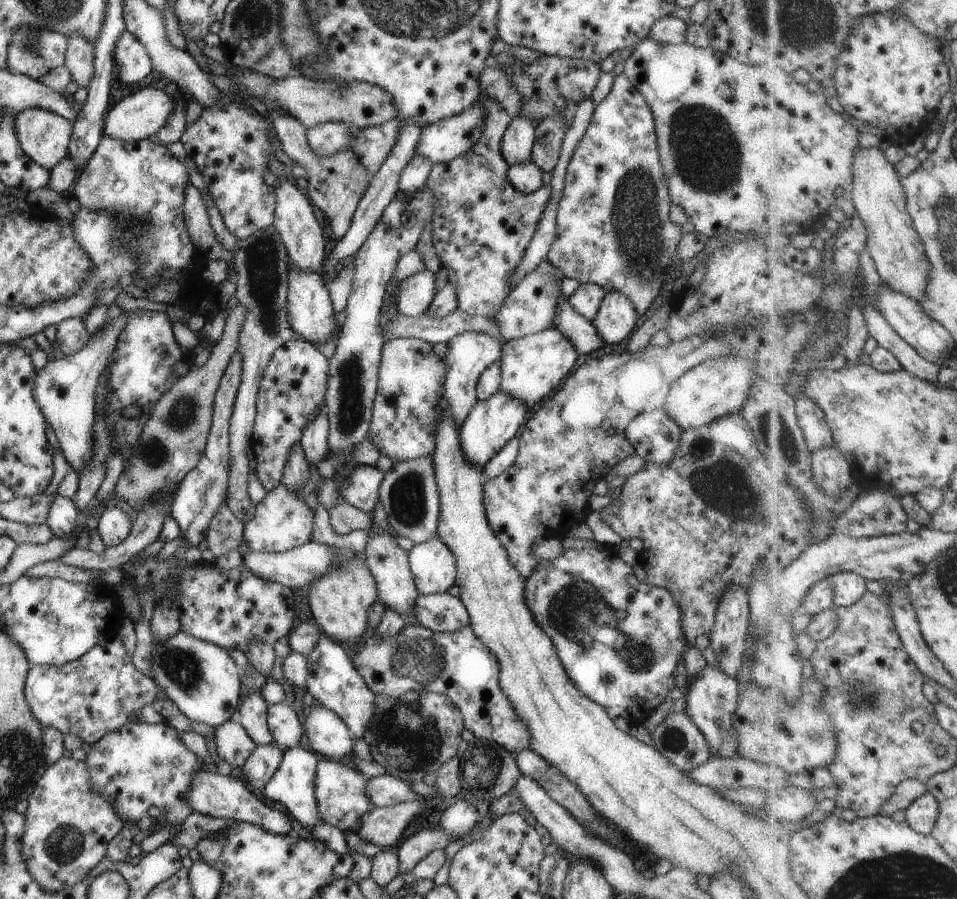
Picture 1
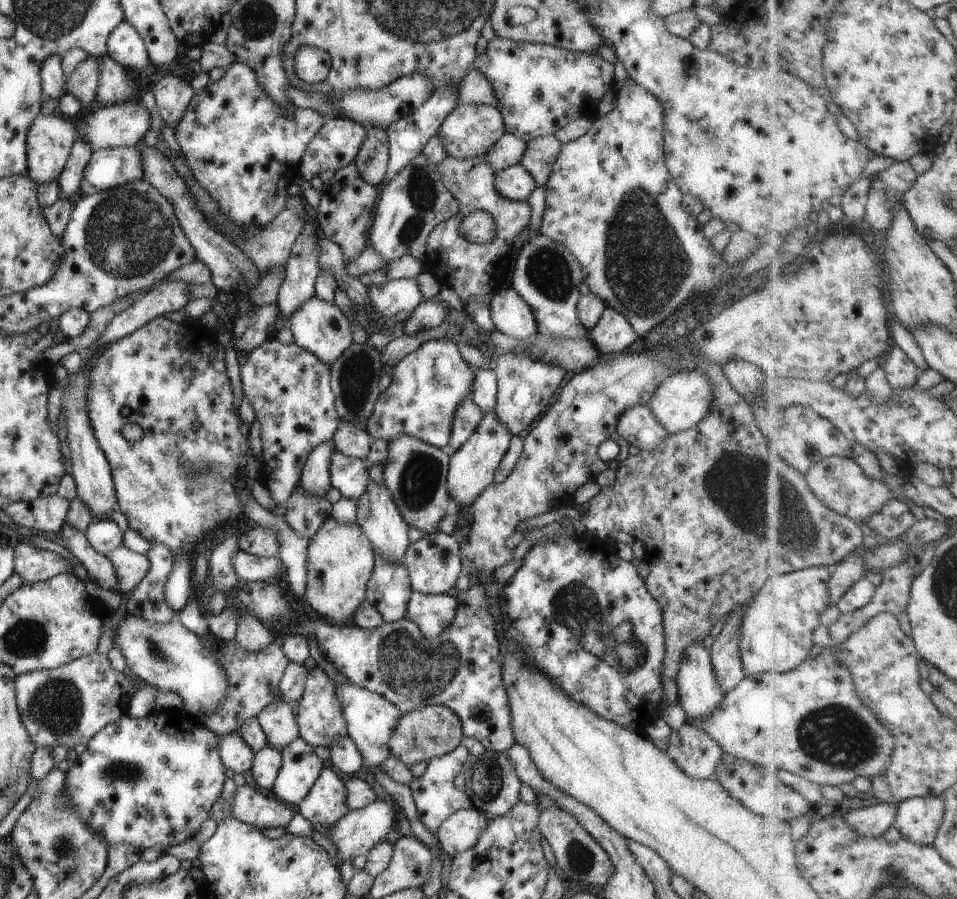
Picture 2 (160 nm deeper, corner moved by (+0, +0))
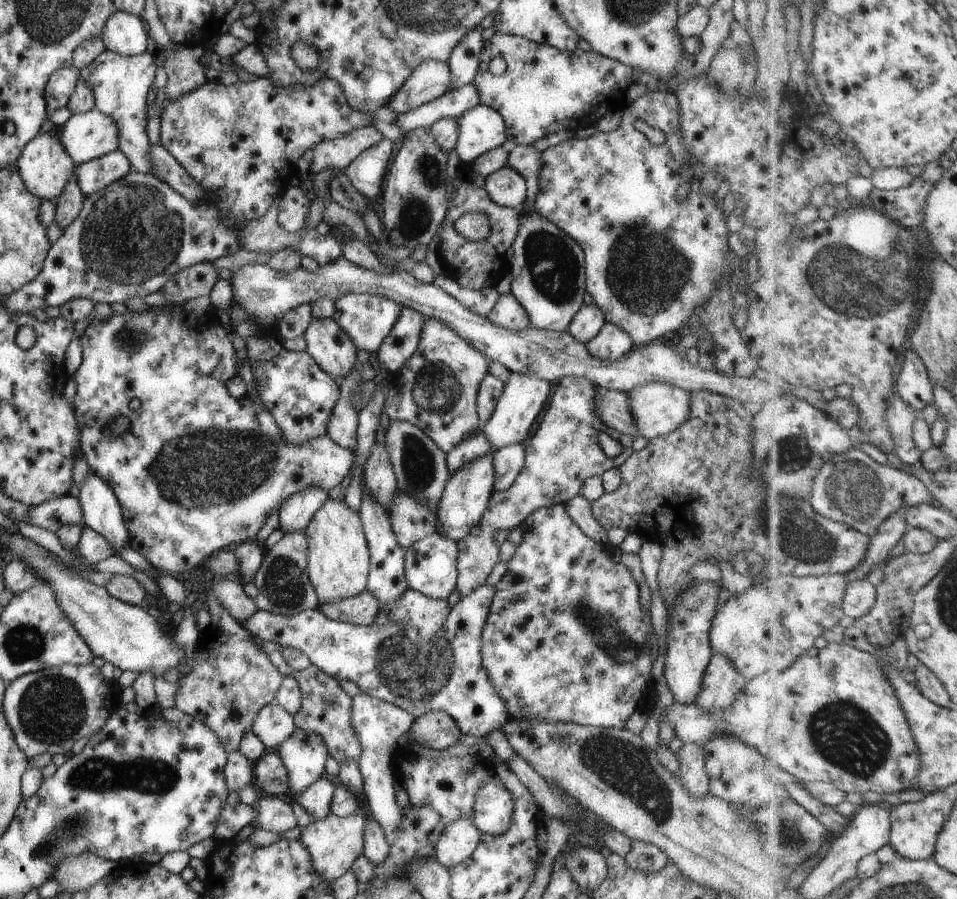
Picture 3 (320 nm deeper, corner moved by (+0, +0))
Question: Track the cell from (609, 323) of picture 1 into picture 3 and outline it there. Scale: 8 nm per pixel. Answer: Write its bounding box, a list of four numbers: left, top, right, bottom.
[584,323,631,361]

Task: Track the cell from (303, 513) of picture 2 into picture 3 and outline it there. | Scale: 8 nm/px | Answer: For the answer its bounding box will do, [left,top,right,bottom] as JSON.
[251,531,319,617]

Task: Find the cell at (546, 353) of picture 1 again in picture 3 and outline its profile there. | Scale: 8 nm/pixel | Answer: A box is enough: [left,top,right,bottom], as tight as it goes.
[480,373,551,450]

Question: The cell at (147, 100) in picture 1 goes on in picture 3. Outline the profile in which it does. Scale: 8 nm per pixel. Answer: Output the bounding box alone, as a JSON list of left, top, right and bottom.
[56,108,118,165]

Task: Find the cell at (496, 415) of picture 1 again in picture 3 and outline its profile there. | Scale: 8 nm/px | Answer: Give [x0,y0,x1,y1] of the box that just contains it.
[436,448,494,542]

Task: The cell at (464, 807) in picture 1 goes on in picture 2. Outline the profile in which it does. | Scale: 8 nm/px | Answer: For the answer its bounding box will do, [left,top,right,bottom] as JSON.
[434,806,484,857]

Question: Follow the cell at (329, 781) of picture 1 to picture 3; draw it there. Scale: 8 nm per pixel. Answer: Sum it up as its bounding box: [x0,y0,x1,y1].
[295,776,335,821]

